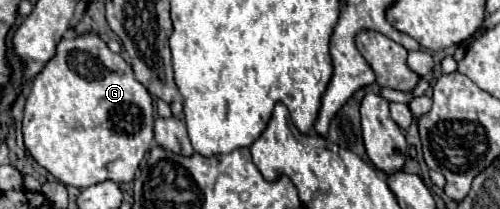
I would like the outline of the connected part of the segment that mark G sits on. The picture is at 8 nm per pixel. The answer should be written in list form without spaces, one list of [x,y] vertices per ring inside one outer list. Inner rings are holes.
[[[97,34],[61,40],[55,58],[51,58],[35,78],[27,96],[23,140],[33,160],[65,186],[83,190],[105,180],[117,184],[131,182],[153,144],[153,98],[147,88],[139,84],[131,66],[119,54],[111,52]]]

